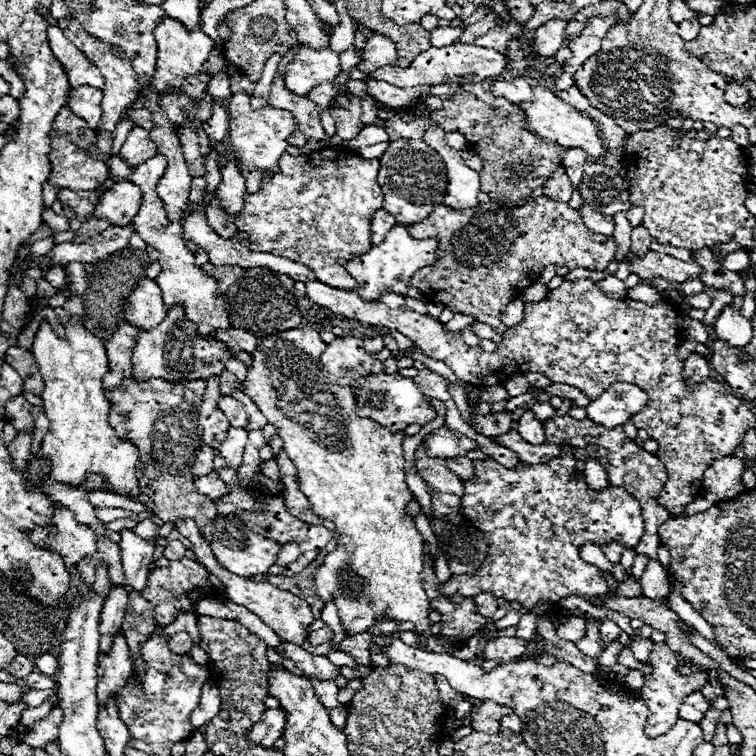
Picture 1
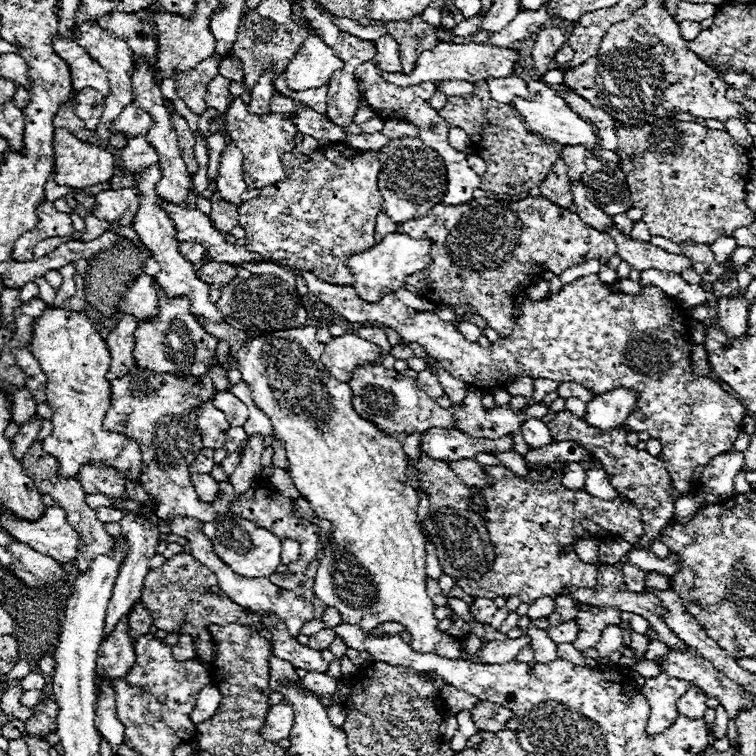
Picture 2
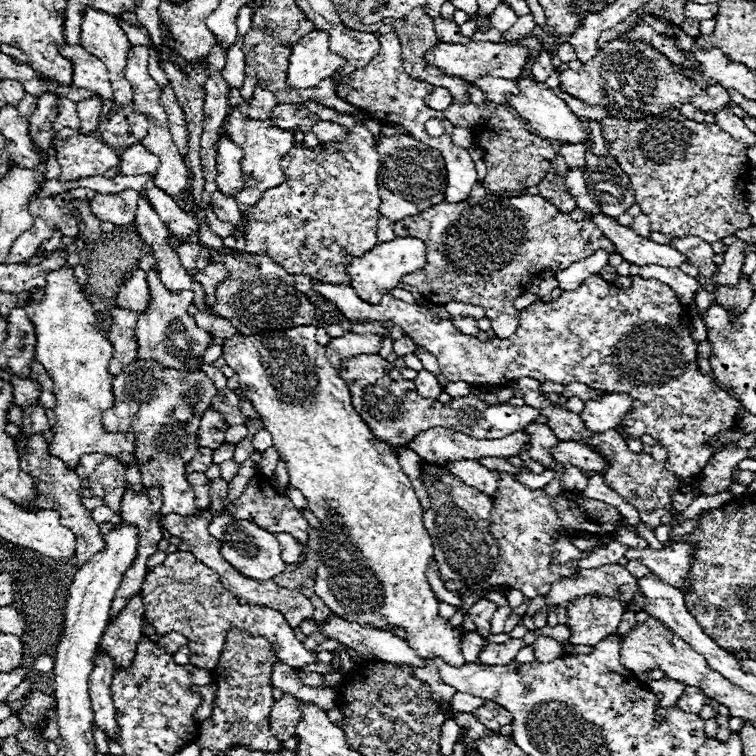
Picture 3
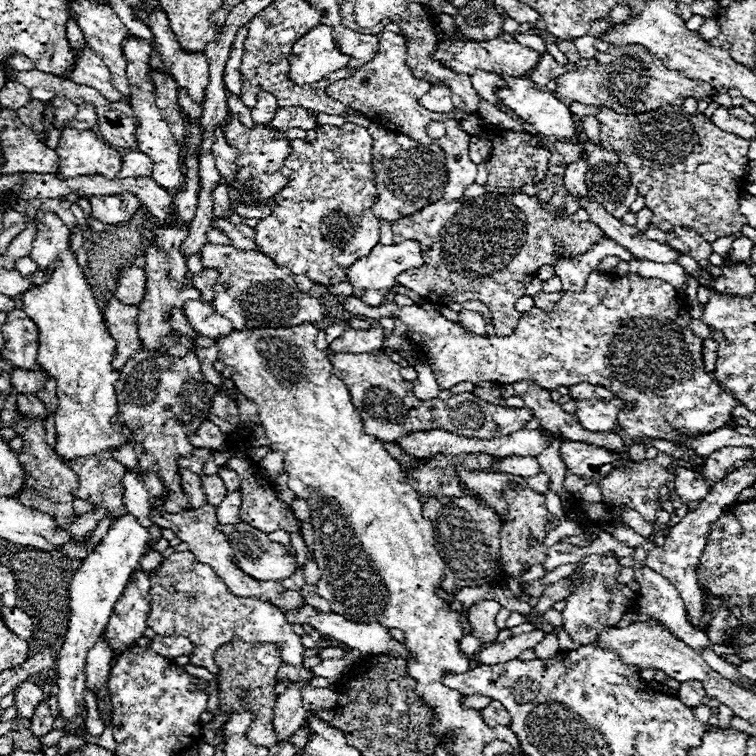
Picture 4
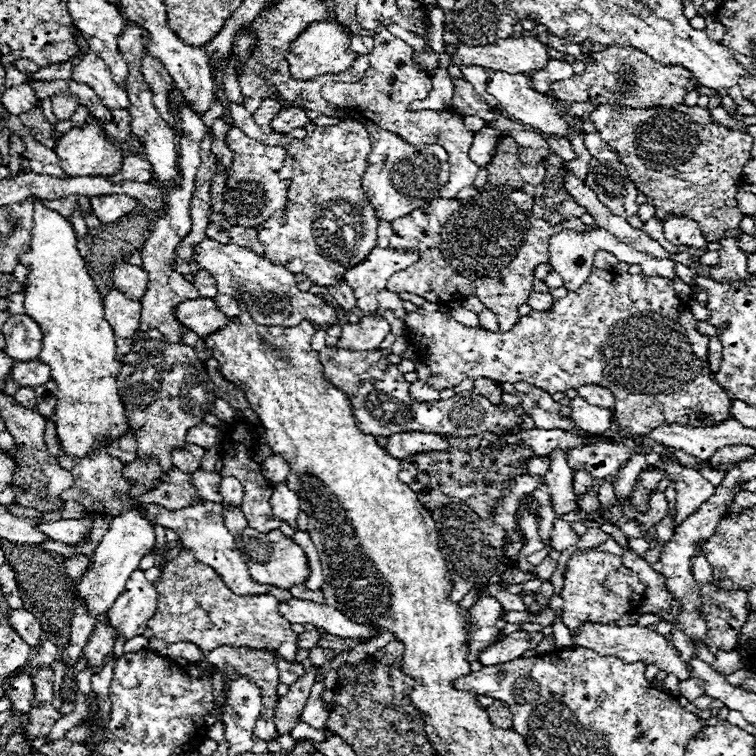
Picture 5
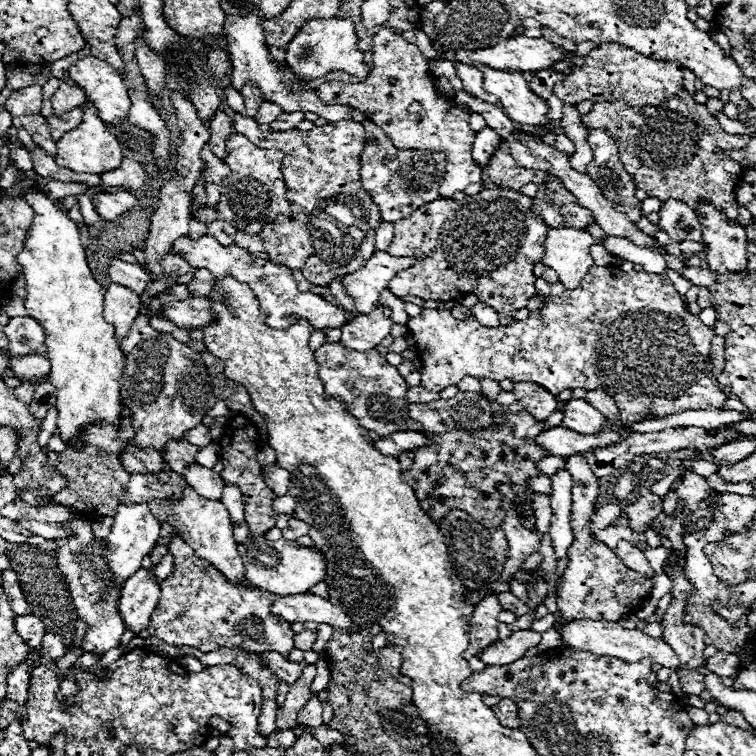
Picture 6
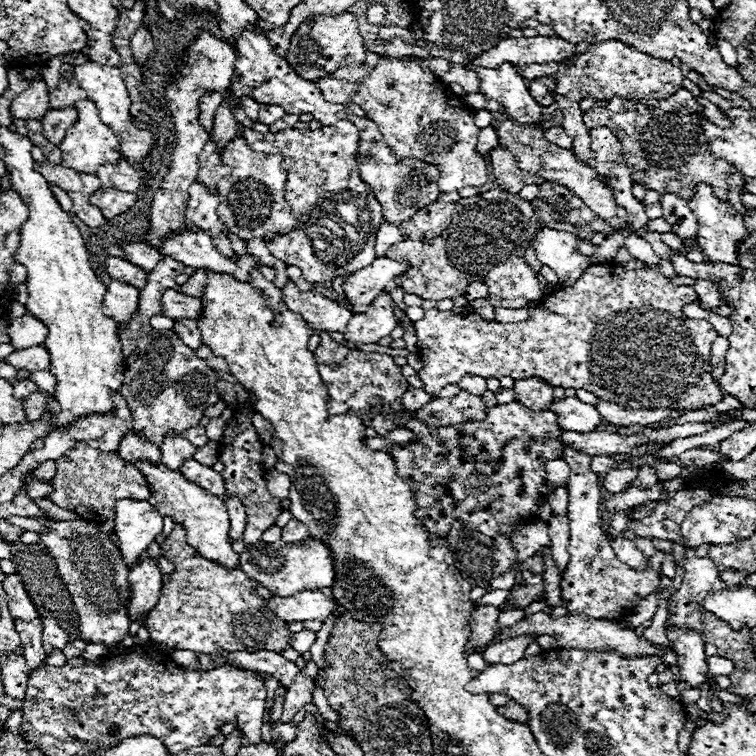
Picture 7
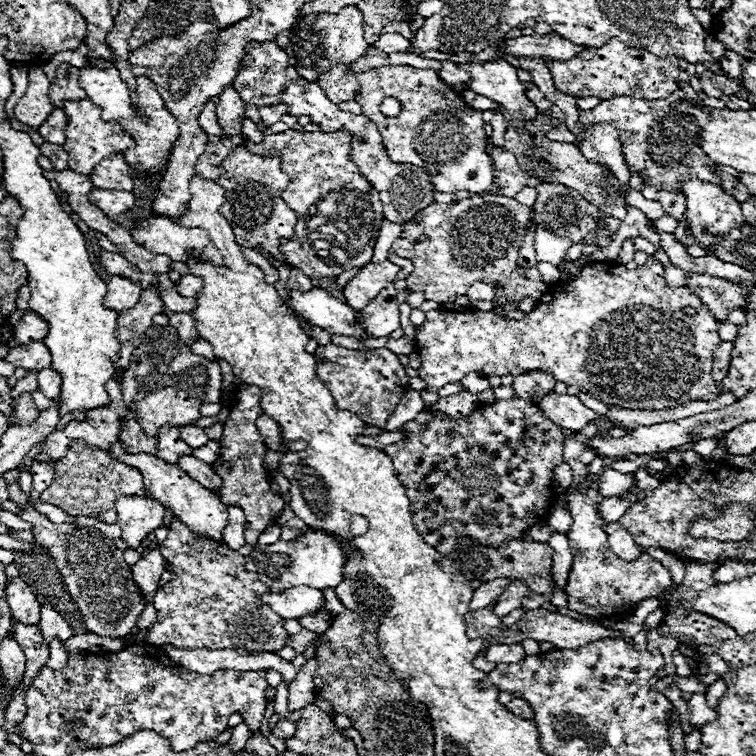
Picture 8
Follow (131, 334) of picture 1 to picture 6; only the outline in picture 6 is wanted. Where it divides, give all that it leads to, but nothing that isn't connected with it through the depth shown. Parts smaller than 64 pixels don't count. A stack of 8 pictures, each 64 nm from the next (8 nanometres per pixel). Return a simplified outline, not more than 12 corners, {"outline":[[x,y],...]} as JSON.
{"outline":[[122,284],[104,294],[104,318],[116,338],[130,332],[142,308],[140,296]]}

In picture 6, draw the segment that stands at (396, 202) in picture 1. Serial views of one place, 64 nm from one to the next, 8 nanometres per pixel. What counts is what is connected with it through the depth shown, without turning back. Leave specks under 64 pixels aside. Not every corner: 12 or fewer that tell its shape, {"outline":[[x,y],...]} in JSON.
{"outline":[[364,120],[362,186],[384,222],[440,198],[444,156]]}

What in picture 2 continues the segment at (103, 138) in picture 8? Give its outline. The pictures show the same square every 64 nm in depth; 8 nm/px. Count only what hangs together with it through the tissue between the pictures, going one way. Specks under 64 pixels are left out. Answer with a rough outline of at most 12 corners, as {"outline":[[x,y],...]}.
{"outline":[[54,132],[56,184],[88,188],[114,176],[116,158],[72,132]]}

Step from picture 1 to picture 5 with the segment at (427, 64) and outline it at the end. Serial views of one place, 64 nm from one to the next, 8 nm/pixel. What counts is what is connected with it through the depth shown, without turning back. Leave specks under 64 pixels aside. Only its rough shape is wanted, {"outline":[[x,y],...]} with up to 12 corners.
{"outline":[[534,36],[488,46],[448,44],[456,66],[510,74],[540,70],[548,46]]}

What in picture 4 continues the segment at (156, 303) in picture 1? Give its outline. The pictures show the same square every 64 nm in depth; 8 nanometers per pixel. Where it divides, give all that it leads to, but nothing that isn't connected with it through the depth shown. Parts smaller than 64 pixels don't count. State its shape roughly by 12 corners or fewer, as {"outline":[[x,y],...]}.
{"outline":[[122,268],[116,280],[116,298],[140,304],[146,290],[146,272]]}

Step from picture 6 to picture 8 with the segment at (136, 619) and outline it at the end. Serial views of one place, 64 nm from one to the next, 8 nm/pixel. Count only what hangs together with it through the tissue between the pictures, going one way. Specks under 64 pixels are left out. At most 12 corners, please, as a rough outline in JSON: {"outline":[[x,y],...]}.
{"outline":[[148,546],[132,576],[148,602],[158,592],[166,558]]}

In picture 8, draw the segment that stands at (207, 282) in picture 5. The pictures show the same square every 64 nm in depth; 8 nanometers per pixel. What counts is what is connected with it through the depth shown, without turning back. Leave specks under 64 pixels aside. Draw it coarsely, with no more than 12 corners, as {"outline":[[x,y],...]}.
{"outline":[[182,276],[176,282],[180,296],[194,298],[202,290],[202,280]]}

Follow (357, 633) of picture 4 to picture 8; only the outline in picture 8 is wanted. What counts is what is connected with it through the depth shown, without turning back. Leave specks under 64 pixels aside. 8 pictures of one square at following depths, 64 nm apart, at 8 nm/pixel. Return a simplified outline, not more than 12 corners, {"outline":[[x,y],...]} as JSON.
{"outline":[[314,588],[268,592],[260,600],[284,620],[314,614],[324,604]]}

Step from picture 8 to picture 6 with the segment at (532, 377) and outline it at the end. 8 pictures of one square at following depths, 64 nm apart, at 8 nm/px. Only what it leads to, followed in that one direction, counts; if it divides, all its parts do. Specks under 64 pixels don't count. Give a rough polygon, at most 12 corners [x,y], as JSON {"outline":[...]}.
{"outline":[[514,384],[516,400],[536,420],[558,410],[554,394],[538,384]]}

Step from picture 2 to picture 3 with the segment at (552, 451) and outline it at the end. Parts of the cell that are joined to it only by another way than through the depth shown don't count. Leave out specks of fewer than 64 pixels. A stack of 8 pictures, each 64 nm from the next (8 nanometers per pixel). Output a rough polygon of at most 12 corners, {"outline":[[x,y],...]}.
{"outline":[[560,442],[550,452],[584,474],[606,474],[606,458],[586,444]]}

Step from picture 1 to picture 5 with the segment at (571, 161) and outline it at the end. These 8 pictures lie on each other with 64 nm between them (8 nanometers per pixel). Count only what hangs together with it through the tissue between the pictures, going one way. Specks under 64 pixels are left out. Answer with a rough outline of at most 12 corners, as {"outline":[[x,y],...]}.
{"outline":[[564,136],[546,138],[548,146],[564,160],[574,160],[574,148]]}

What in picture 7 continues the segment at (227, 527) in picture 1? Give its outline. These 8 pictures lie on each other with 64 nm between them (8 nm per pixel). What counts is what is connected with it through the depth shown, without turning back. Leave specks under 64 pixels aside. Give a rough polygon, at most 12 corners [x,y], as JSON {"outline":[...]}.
{"outline":[[316,538],[248,544],[240,564],[272,594],[332,586],[332,550]]}

